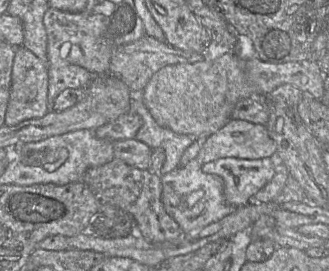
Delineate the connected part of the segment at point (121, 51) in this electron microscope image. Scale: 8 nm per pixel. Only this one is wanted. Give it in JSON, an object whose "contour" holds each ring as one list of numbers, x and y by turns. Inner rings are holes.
{"contour":[[144,35,140,39,117,47,110,60,110,75,123,80,132,92,142,92,152,76,167,65,178,63,196,63,204,60,202,53,187,52,172,47,167,42,161,42,151,36]]}

